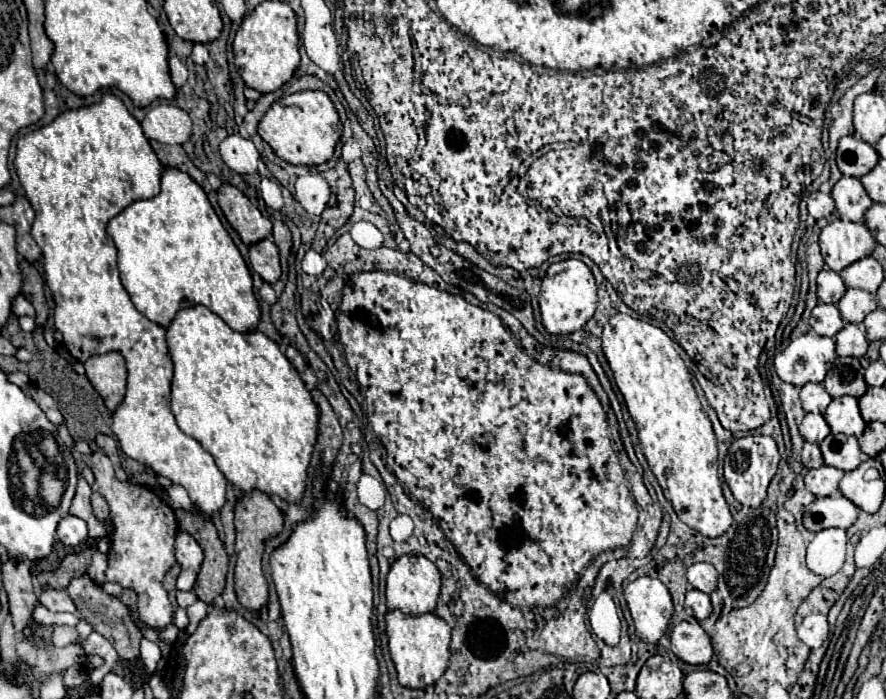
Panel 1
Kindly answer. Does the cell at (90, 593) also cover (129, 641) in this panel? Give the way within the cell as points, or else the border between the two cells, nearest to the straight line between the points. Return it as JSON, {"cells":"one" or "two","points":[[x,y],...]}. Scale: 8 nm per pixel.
{"cells":"one","points":[[107,620]]}

